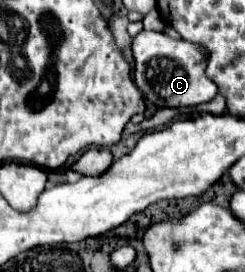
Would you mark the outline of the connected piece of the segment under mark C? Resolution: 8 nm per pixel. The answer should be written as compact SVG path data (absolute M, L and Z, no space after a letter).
M141 31L133 39L135 83L143 97L165 107L195 107L211 101L217 95L217 85L205 75L207 51L203 45L185 39L171 39L159 31Z

